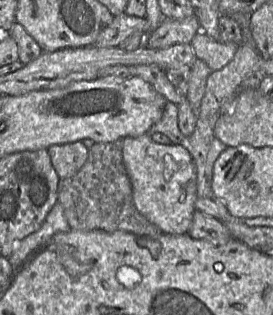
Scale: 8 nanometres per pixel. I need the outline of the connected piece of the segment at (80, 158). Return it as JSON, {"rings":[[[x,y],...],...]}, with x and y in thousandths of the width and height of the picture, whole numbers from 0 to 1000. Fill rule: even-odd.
{"rings":[[[275,448],[190,460],[168,476],[209,556],[231,568],[278,552],[300,533],[322,502],[326,467],[300,448]]]}

